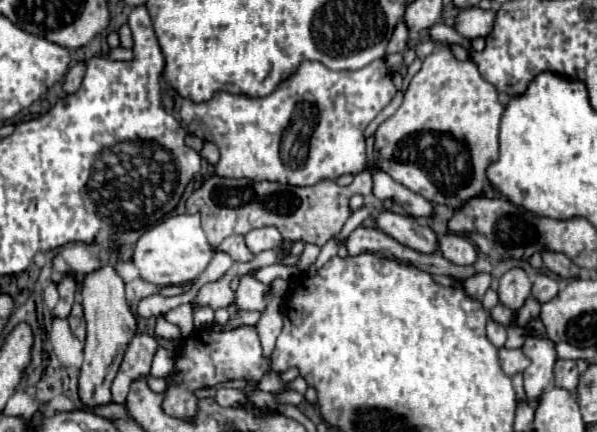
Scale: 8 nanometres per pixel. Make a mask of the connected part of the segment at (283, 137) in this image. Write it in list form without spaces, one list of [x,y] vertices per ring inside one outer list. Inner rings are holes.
[[[306,60],[264,98],[230,92],[216,92],[202,104],[178,94],[172,98],[188,132],[218,146],[218,176],[310,186],[364,168],[366,146],[362,132],[394,94],[396,86],[382,60],[374,60],[360,70],[340,72]]]

